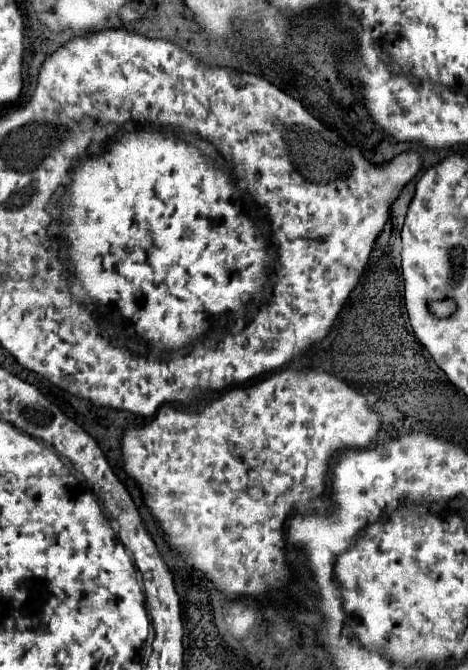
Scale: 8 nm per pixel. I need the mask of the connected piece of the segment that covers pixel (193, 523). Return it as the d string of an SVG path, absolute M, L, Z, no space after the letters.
M293 365L288 366L284 371L276 371L270 377L262 379L260 383L248 385L248 387L238 387L238 397L218 397L210 401L204 409L176 409L172 405L164 405L158 409L156 417L152 423L138 427L138 429L128 429L122 437L122 467L124 471L136 479L144 491L146 505L150 513L158 519L166 533L166 541L180 553L184 553L186 561L204 573L220 591L224 591L228 597L238 597L238 595L262 595L270 589L278 589L290 581L290 569L286 567L284 561L284 537L282 537L282 525L288 515L298 513L298 511L322 511L326 507L326 501L322 501L324 493L324 477L328 471L328 461L330 457L340 451L340 449L356 449L356 447L368 447L372 439L376 437L380 429L378 415L368 407L366 399L348 387L344 381L338 377L324 373L320 369L314 371L296 371Z

